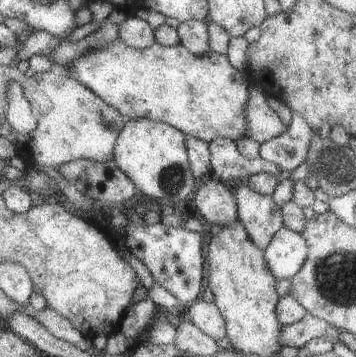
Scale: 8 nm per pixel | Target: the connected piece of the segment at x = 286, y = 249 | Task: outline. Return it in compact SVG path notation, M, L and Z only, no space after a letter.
M285 226L265 251L267 263L275 277L278 280L293 279L307 261L310 244L301 232L291 231Z

